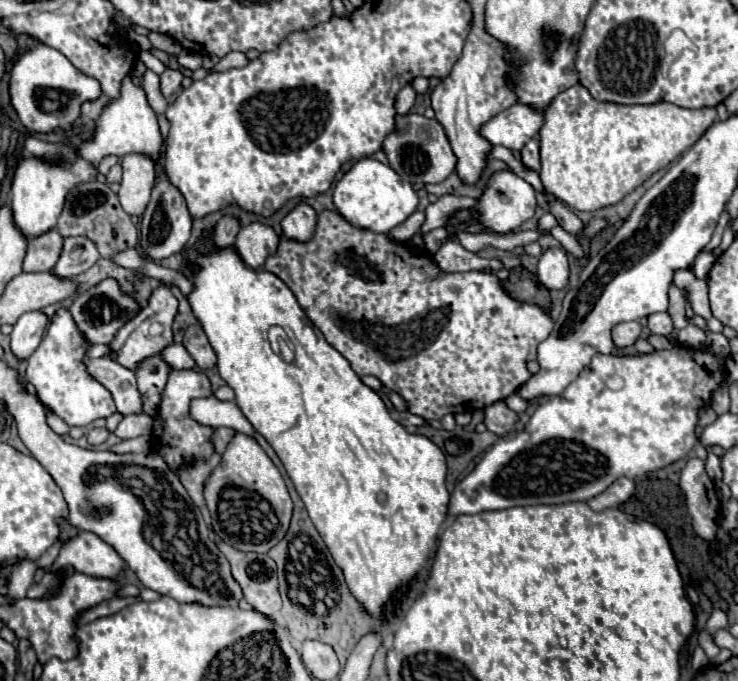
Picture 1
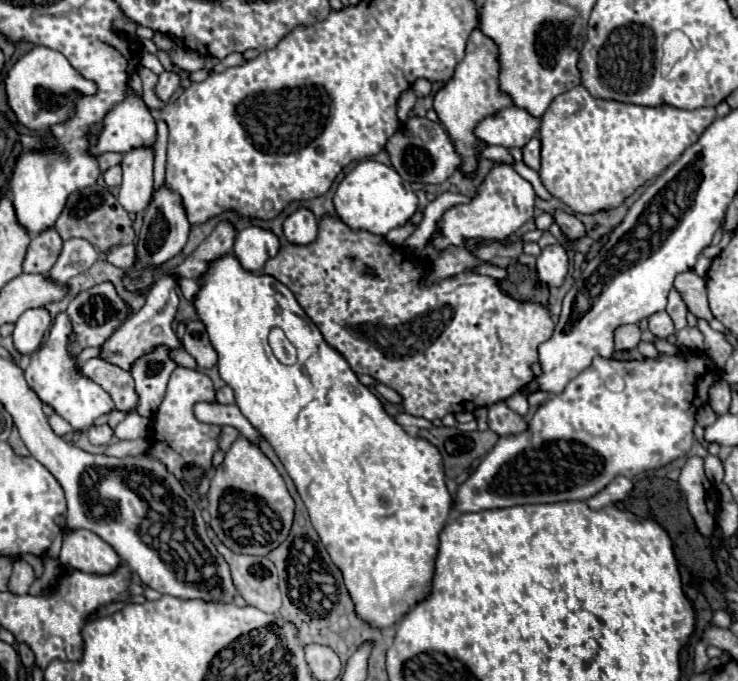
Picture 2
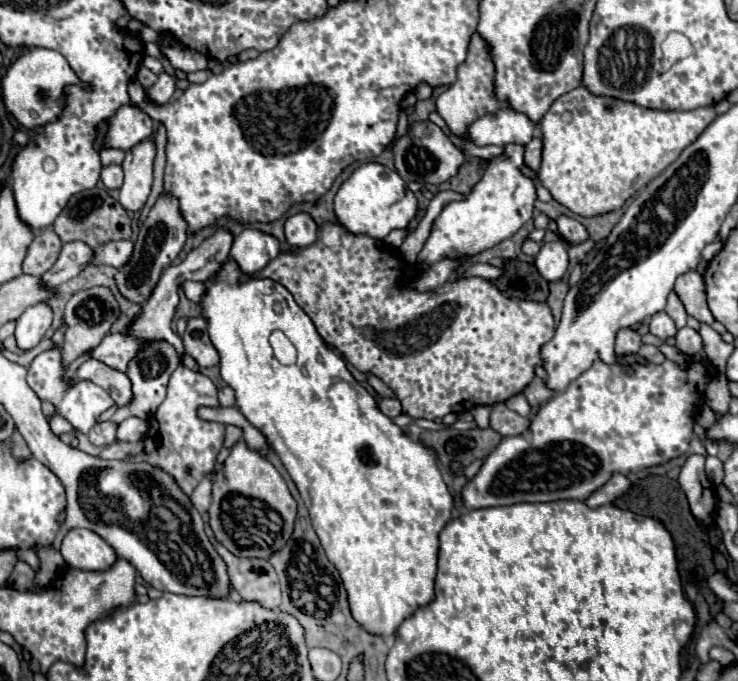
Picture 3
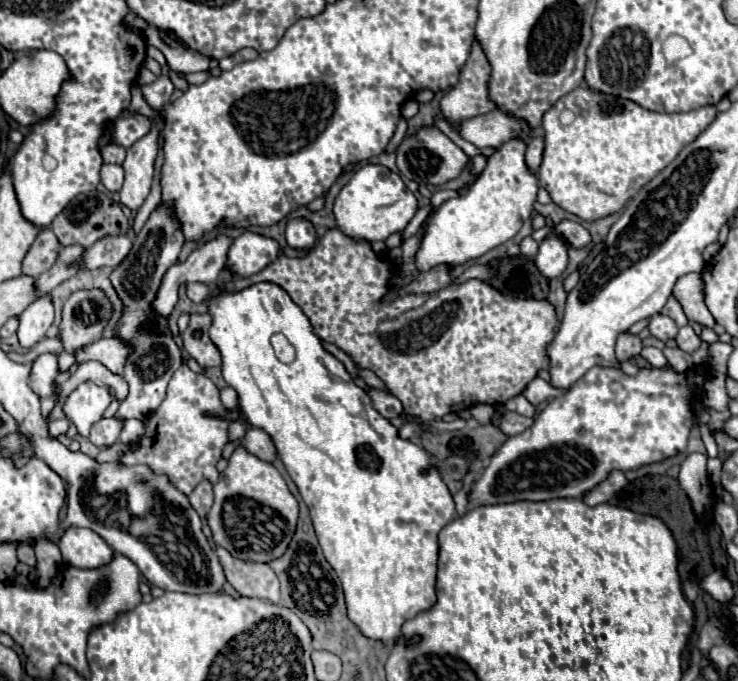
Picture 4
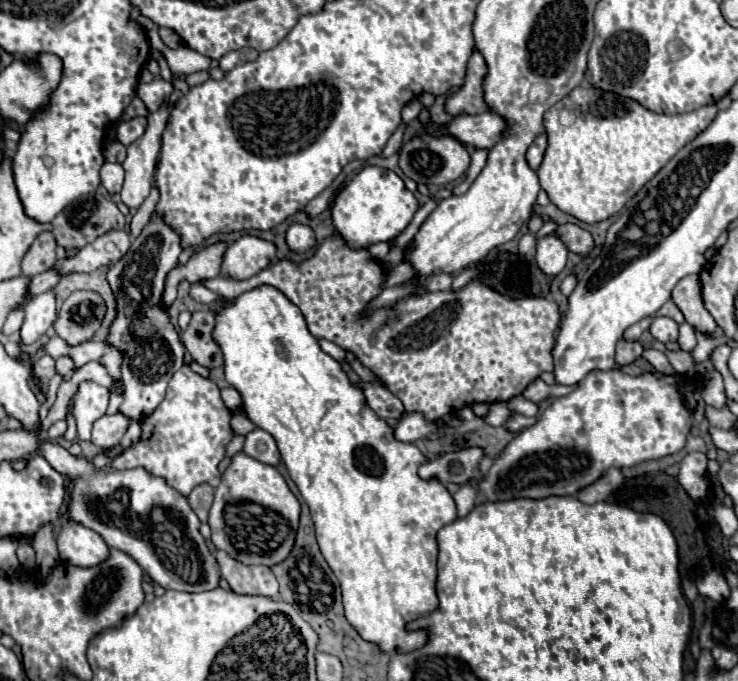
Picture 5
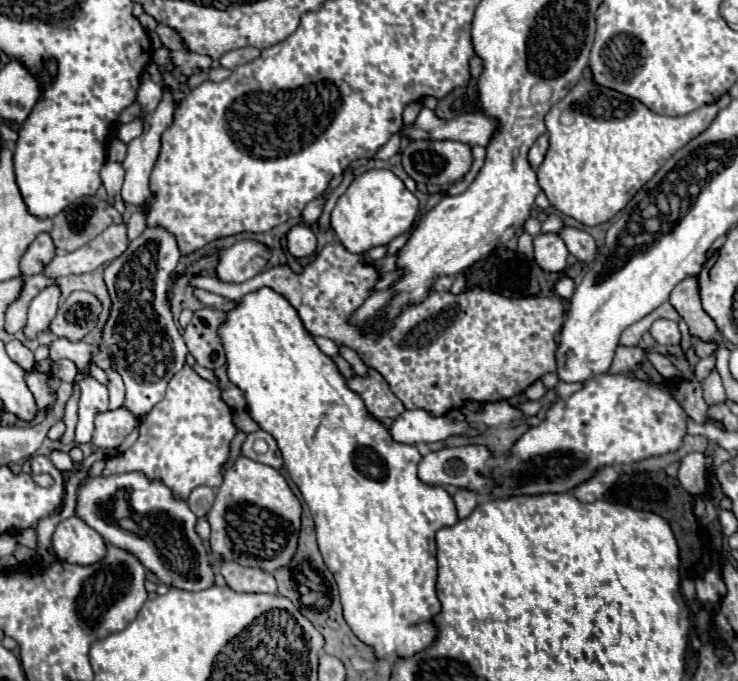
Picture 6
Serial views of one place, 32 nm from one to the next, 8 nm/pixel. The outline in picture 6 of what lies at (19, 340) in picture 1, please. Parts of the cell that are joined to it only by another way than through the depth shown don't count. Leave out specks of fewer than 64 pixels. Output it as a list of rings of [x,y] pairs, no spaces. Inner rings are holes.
[[[50,284],[48,288],[44,288],[44,292],[40,292],[28,308],[28,324],[24,328],[28,338],[34,338],[38,332],[48,330],[50,320],[56,314],[58,308],[58,300],[60,300],[60,286],[58,284]]]

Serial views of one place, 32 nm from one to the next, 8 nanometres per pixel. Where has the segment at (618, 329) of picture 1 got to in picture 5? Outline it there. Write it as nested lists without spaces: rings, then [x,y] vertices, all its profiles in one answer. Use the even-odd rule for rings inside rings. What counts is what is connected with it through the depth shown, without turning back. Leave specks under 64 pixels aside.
[[[620,340],[618,346],[616,346],[616,366],[614,366],[614,370],[620,370],[628,364],[634,364],[634,360],[642,358],[642,352],[644,352],[644,348],[638,342]]]

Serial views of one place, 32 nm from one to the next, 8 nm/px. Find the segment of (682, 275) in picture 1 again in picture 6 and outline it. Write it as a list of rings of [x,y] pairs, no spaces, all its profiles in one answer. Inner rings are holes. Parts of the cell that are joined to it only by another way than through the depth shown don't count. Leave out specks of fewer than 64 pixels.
[[[696,276],[684,278],[670,294],[668,302],[676,308],[680,318],[688,324],[690,336],[702,342],[712,342],[716,336],[716,324],[700,306]]]

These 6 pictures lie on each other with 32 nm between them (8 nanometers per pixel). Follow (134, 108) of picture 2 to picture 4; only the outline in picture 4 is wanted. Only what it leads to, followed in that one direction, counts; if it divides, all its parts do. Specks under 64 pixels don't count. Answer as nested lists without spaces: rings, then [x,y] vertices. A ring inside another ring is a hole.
[[[122,112],[116,120],[114,120],[114,134],[112,134],[112,142],[120,144],[124,148],[132,146],[138,138],[142,138],[146,132],[150,130],[150,120],[146,116],[140,114],[130,114],[130,112]]]

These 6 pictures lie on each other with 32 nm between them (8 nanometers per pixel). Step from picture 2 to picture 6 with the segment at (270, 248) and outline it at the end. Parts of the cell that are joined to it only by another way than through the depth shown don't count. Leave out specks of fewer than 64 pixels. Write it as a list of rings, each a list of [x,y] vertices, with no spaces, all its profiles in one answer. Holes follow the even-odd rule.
[[[252,240],[236,242],[232,248],[220,254],[218,264],[214,268],[214,276],[220,282],[242,284],[262,270],[268,254],[270,254],[268,248],[258,242]]]

